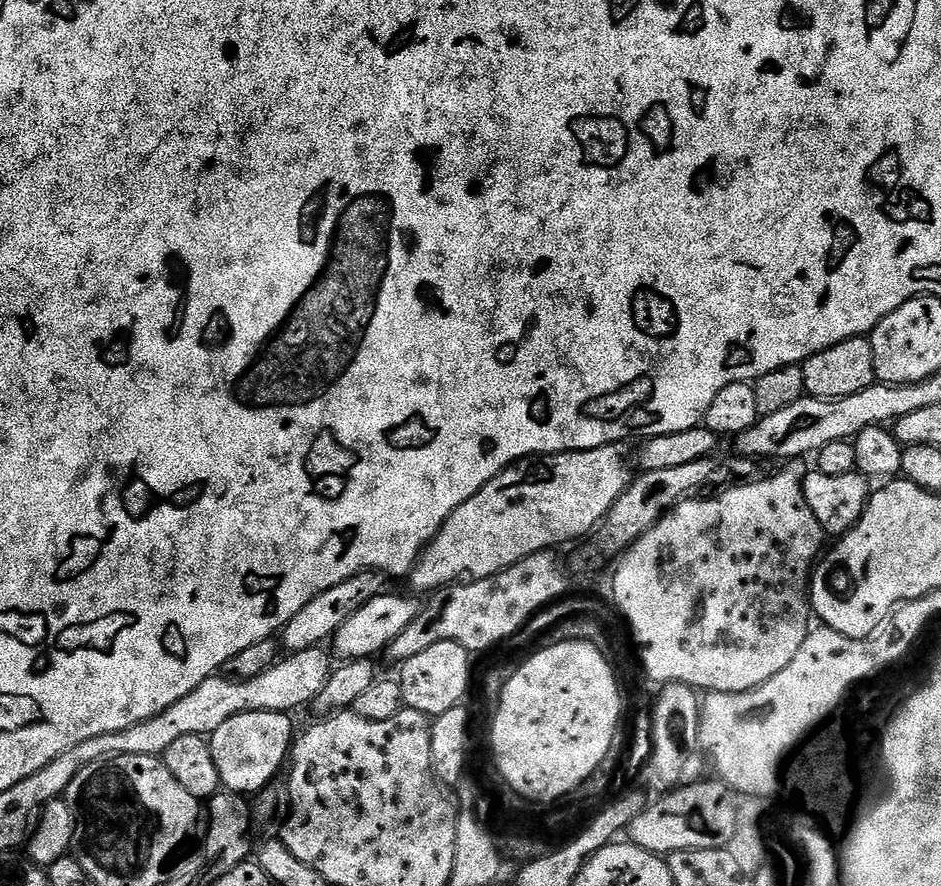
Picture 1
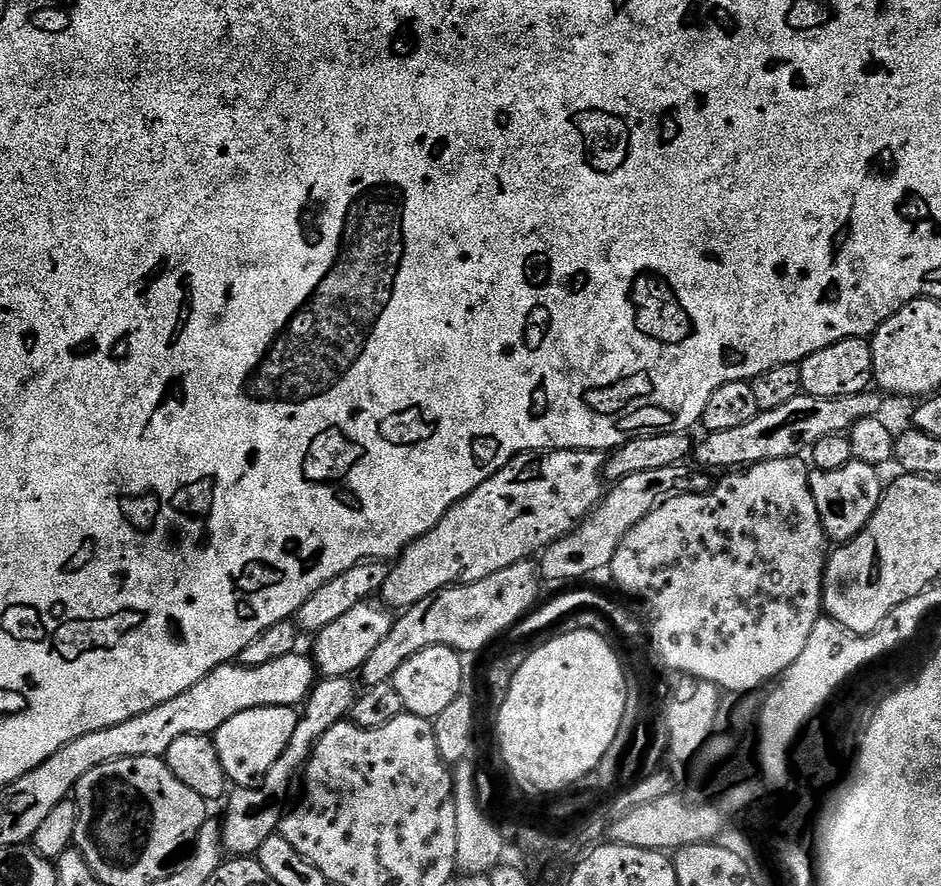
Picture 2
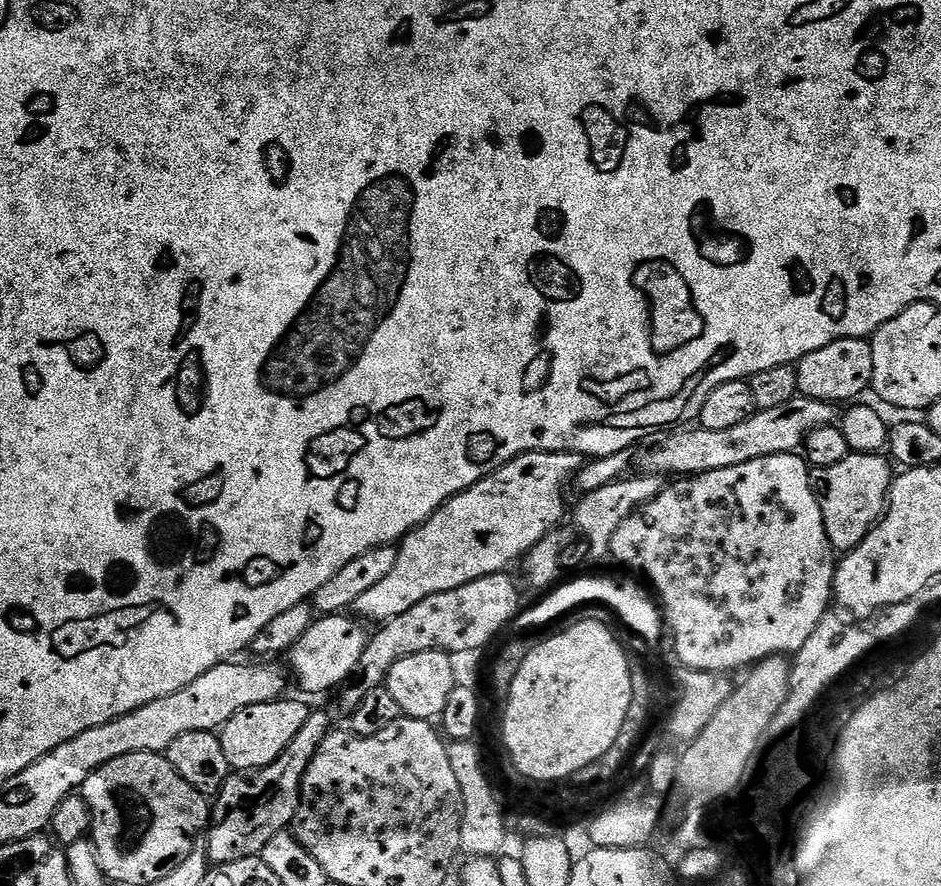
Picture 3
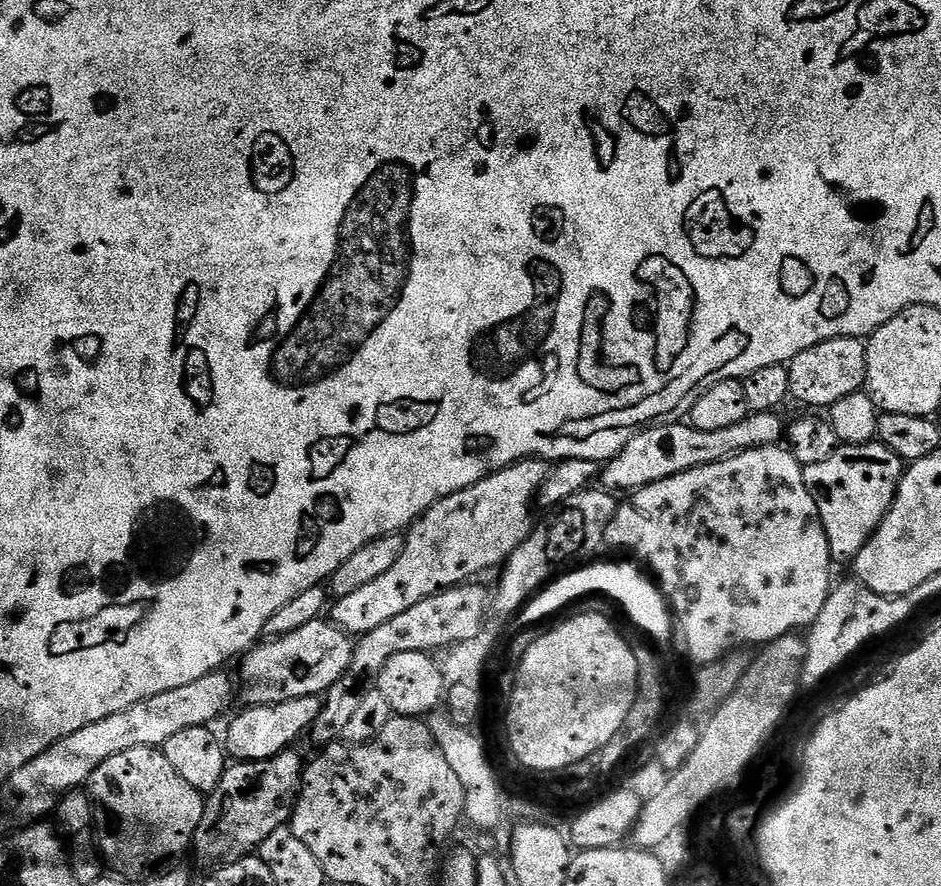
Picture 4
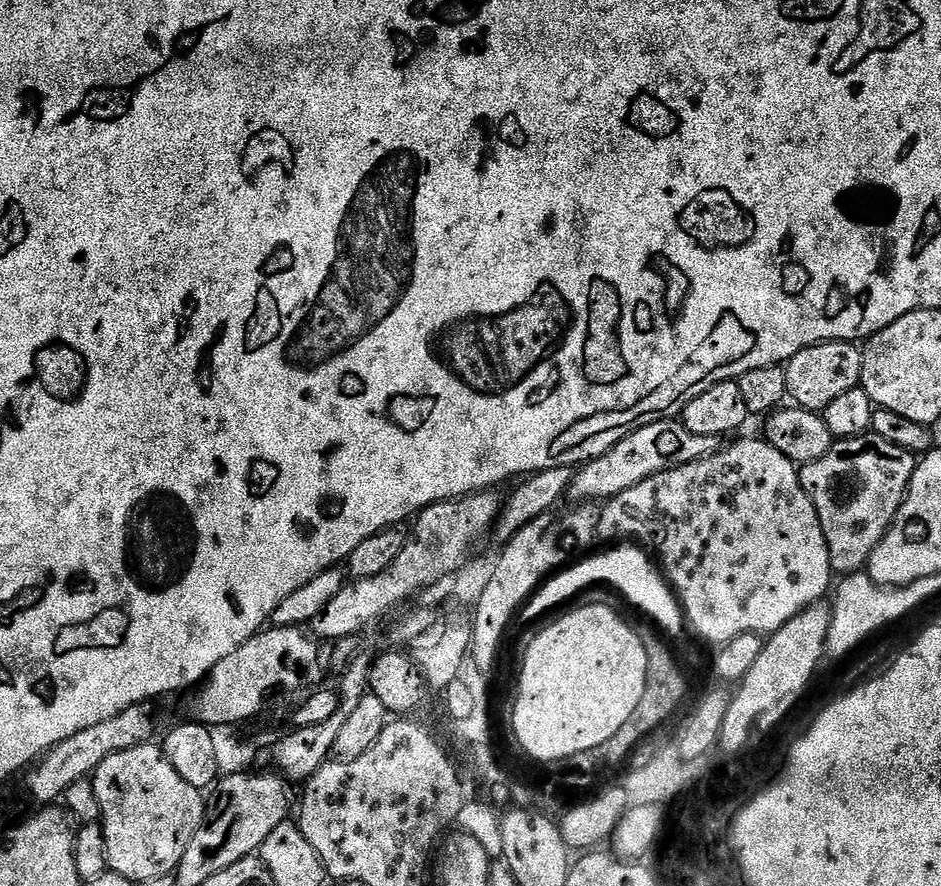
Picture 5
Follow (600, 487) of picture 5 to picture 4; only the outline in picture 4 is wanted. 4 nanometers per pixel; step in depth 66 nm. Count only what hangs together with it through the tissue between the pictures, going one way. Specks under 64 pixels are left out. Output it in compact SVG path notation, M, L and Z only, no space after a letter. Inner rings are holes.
M754 412L751 413L738 426L725 426L722 430L698 430L691 423L681 422L679 424L658 424L654 428L646 428L626 442L626 446L611 460L603 465L598 477L599 483L613 494L631 494L637 488L646 486L650 482L658 482L662 478L670 478L674 474L682 474L686 470L694 470L698 466L706 466L714 462L722 462L737 456L739 452L745 452L751 448L765 448L771 444L779 445L786 436L786 420L776 412Z

